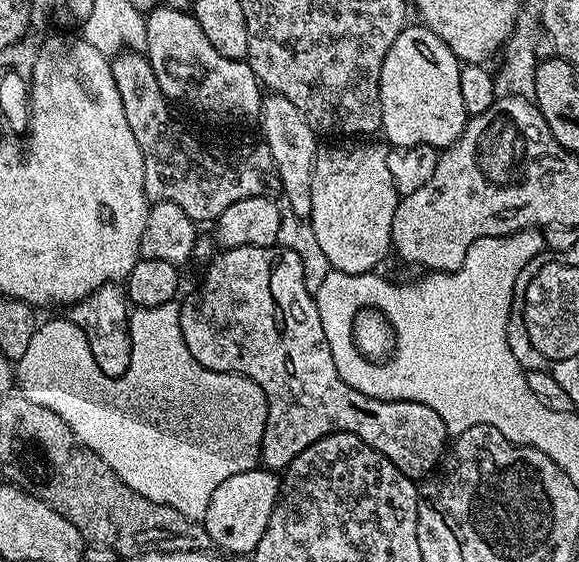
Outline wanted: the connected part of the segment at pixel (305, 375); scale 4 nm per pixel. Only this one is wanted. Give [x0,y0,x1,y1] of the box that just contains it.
[180,244,451,479]

